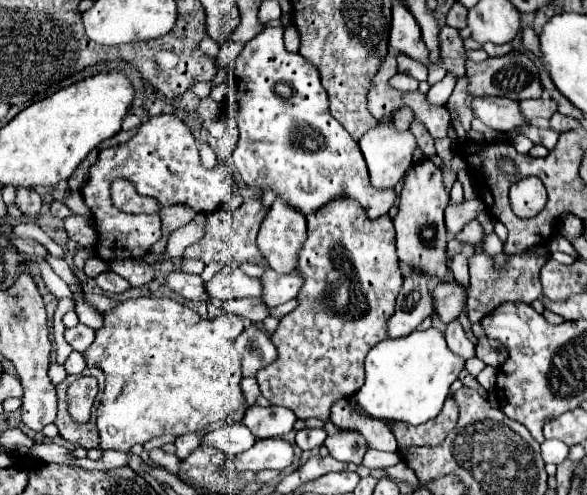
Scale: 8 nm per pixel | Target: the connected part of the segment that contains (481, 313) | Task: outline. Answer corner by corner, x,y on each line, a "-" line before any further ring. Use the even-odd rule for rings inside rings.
526,251
522,255
508,255
508,261
502,267
494,265
494,259
486,253
476,253
470,259
470,289
468,289
468,319
478,323
482,317
490,315
502,303
532,303
542,295
540,269
546,263
548,255
536,255

